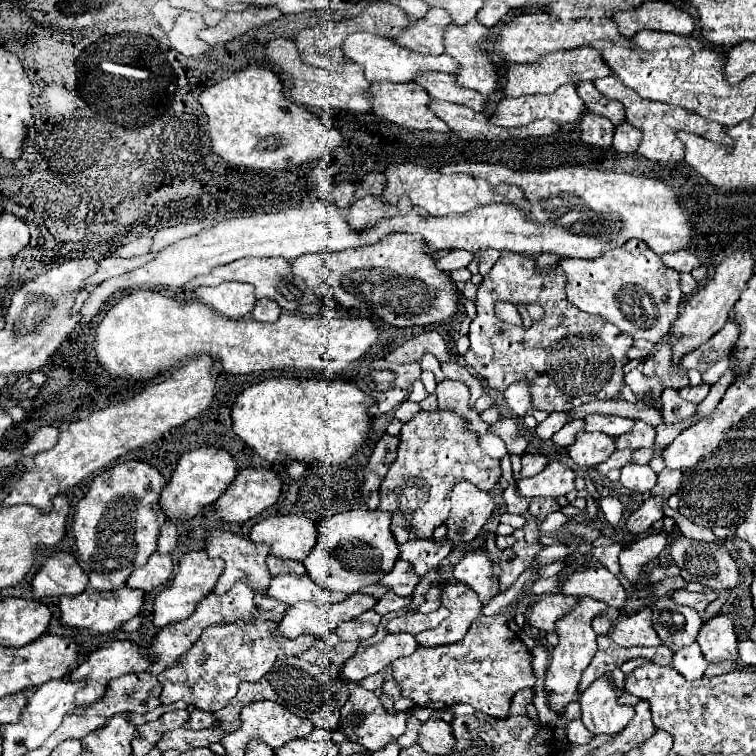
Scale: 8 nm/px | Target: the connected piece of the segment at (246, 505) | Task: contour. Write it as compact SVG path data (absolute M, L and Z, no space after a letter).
M245 468L215 502L215 514L227 524L243 524L273 506L279 494L281 480L275 472L265 468Z

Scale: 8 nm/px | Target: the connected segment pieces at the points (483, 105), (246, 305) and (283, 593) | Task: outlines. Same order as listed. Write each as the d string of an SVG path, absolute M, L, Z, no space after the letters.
M431 72L427 76L419 76L419 80L415 80L415 82L421 84L431 98L465 104L465 106L473 108L475 112L487 112L487 104L489 104L487 96L483 96L483 94L479 94L475 90L461 88L453 74Z
M223 282L223 286L199 288L197 298L227 318L243 318L255 308L255 294L251 284Z
M297 574L275 576L269 584L267 596L275 598L277 602L287 604L288 608L300 602L325 607L327 604L337 604L347 598L341 592L319 588L317 584L311 582L311 578L307 574L303 574L303 576L297 576Z

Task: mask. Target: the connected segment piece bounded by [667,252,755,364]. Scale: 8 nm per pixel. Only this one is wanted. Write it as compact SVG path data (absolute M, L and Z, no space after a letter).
M733 252L729 258L725 258L717 268L715 274L707 280L705 286L699 286L699 290L685 300L683 312L677 316L677 320L671 324L671 330L667 334L667 342L671 344L671 360L677 364L683 360L685 354L697 350L701 344L705 344L713 334L717 334L725 322L729 310L739 300L741 292L747 288L747 280L753 272L753 258L743 252Z

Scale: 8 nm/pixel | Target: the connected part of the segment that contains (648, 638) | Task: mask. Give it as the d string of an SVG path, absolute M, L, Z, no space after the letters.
M643 608L637 614L623 616L613 632L611 640L619 646L659 646L661 638L651 624L651 608Z

